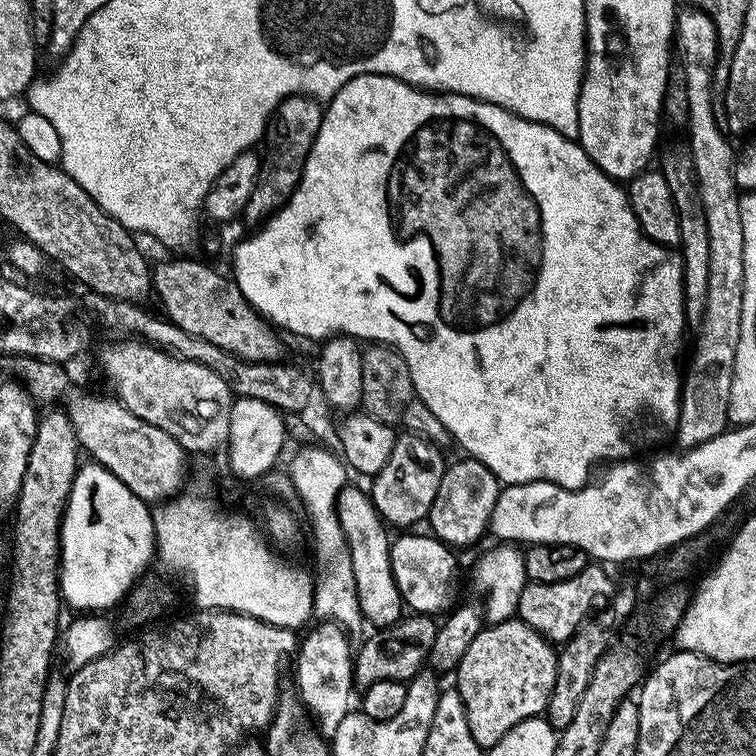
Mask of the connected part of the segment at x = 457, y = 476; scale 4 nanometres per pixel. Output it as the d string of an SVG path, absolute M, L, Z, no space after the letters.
M463 458L445 467L434 506L429 510L426 520L432 523L431 535L449 546L472 544L483 532L490 528L492 511L500 496L501 481L480 460Z

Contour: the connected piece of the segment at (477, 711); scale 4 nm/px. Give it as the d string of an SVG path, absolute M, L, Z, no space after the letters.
M519 618L481 627L454 670L454 687L462 698L470 734L480 748L492 748L515 724L539 717L547 709L557 655L549 641Z

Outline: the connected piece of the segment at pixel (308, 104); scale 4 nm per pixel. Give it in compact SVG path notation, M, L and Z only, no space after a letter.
M288 96L273 110L264 127L264 157L261 158L260 169L256 172L256 185L252 192L247 193L248 201L242 213L243 219L267 221L273 212L278 211L292 197L304 173L306 158L318 138L323 117L321 101L311 96Z

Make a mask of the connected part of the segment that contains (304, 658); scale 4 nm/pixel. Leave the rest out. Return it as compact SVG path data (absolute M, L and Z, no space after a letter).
M320 622L315 626L317 628L305 640L303 637L299 641L298 651L294 656L294 659L296 659L296 688L300 691L300 696L298 695L299 703L307 711L308 708L312 711L313 718L317 720L315 723L318 725L319 731L325 737L330 738L334 734L334 730L338 730L338 722L342 722L342 718L350 710L348 695L351 694L352 688L354 689L354 658L350 653L350 648L348 652L349 641L346 639L345 633L335 623Z

